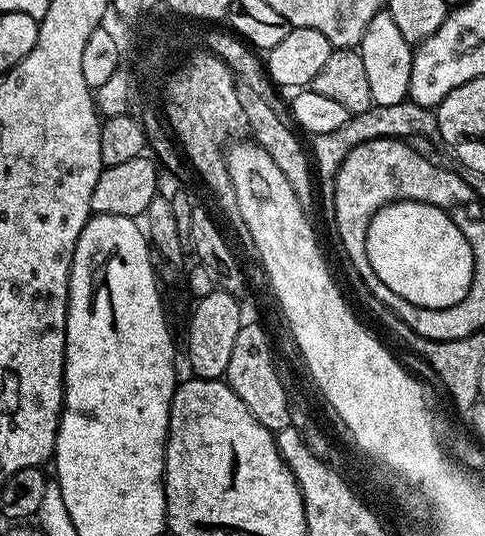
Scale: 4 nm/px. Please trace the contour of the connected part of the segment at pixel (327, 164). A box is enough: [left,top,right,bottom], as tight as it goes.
[310,99,438,222]

